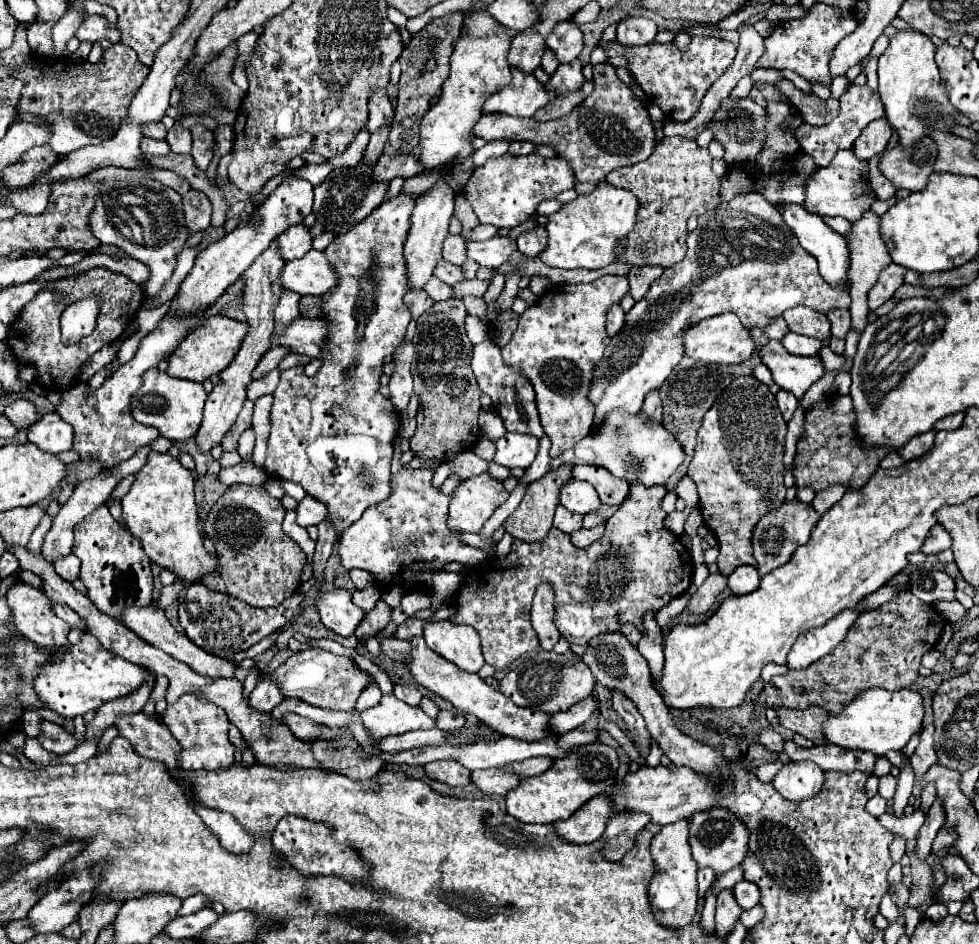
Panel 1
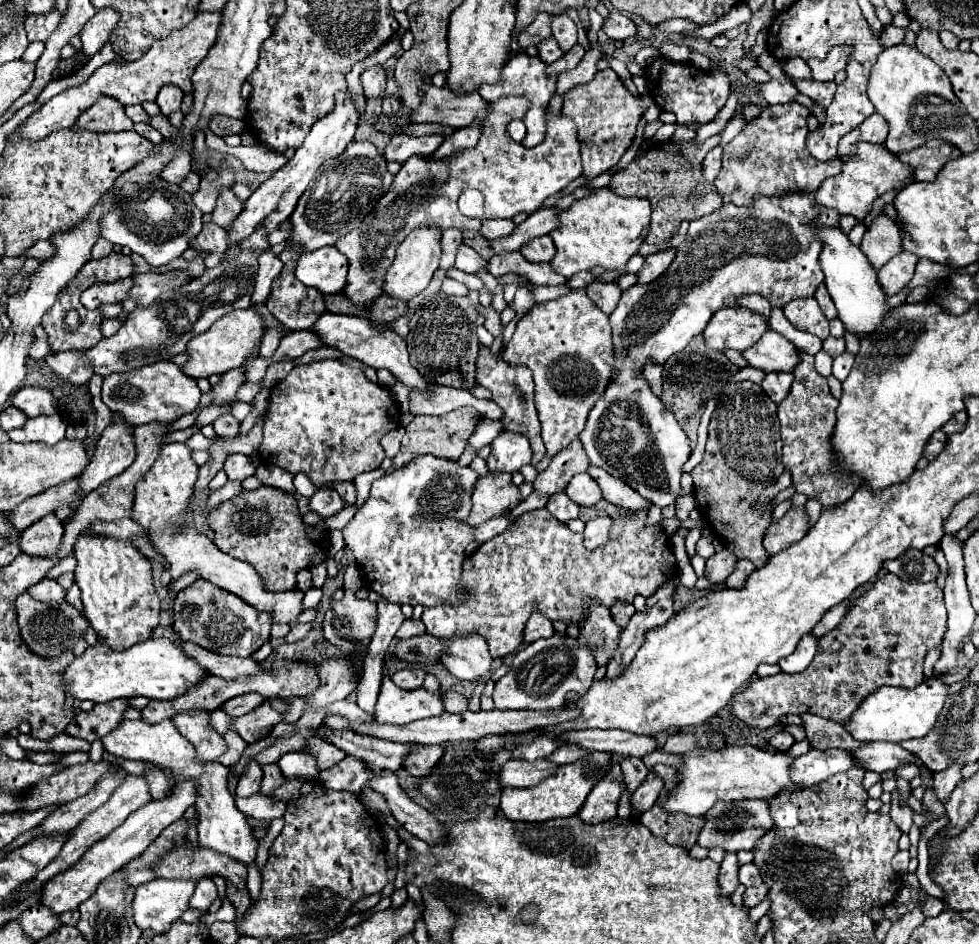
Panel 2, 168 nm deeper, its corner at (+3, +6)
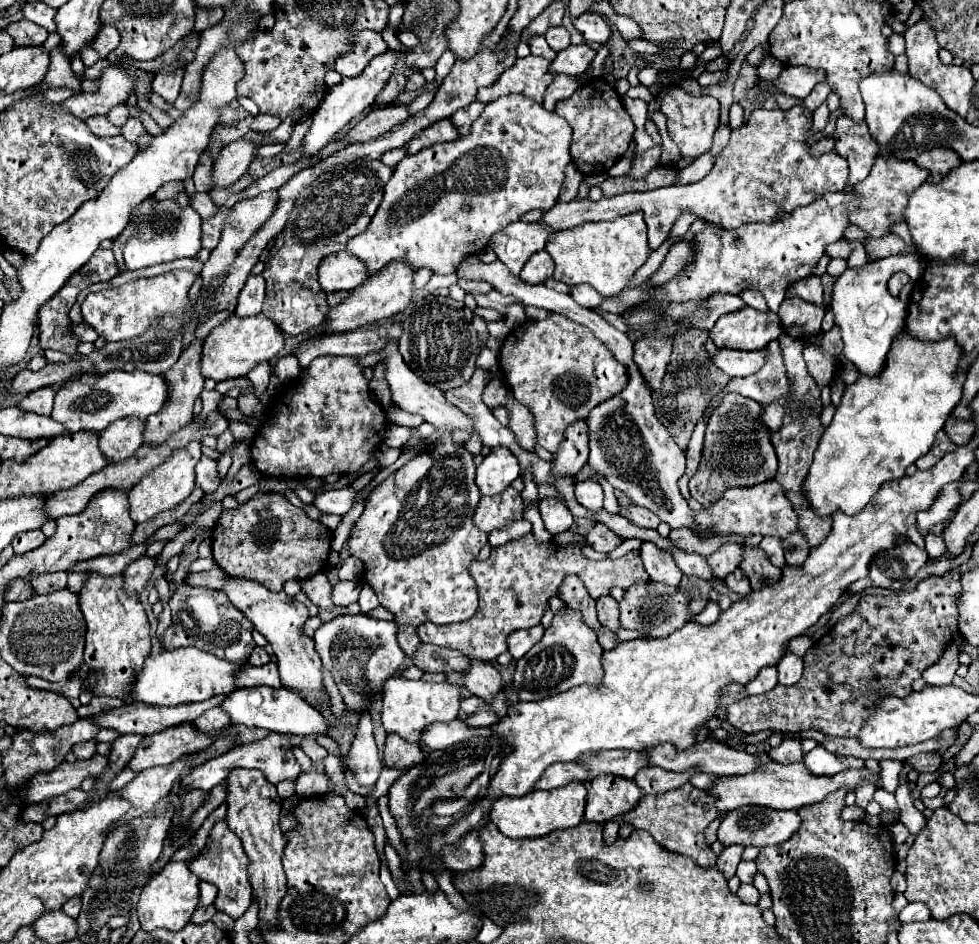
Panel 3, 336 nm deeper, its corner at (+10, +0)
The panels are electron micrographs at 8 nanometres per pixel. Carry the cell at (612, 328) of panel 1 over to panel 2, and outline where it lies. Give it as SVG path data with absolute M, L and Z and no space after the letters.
M594 280L594 282L590 282L590 284L586 286L586 294L590 296L592 302L596 302L598 308L602 308L606 314L610 314L610 312L616 308L622 290L620 290L620 286L614 284L614 282Z

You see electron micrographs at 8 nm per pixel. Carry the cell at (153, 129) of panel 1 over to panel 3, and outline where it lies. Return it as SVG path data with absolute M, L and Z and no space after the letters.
M115 106L115 108L107 114L107 118L109 118L115 126L123 126L123 124L131 118L131 114L129 114L129 108L127 108L127 106Z

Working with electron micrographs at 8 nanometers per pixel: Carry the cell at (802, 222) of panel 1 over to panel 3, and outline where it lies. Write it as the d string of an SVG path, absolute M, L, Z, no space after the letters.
M889 256L883 260L867 262L861 268L847 268L841 276L835 278L831 288L831 312L835 314L835 324L841 330L843 338L843 356L851 360L861 374L875 376L881 372L887 350L893 338L905 328L907 318L907 304L899 298L893 298L887 292L887 280L891 274L905 272L912 282L921 278L924 265L923 260L915 256Z

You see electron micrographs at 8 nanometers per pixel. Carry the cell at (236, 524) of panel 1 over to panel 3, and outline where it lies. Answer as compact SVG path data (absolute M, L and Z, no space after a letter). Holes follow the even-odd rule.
M255 494L247 504L239 504L239 508L235 510L223 510L215 528L217 534L213 542L213 560L217 562L217 566L221 566L229 576L257 580L271 592L283 590L283 584L287 580L305 580L327 566L331 530L321 522L307 518L307 514L301 508L293 506L283 494ZM273 522L277 522L279 526L275 534L271 534L267 528L269 524L275 526Z

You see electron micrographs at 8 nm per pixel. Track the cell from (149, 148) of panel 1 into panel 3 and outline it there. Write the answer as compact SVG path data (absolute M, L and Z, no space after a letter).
M129 118L127 124L125 124L121 130L123 130L123 136L125 136L129 142L137 142L139 136L143 136L143 132L145 132L141 120L137 120L137 118Z

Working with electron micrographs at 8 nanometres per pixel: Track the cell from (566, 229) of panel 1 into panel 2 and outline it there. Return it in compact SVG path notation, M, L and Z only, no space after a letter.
M608 188L596 190L592 196L576 200L568 210L560 214L560 228L550 232L556 246L556 256L550 262L552 268L570 278L578 272L590 272L592 268L604 268L624 272L626 262L638 252L640 244L650 230L650 202L644 198L622 198Z

